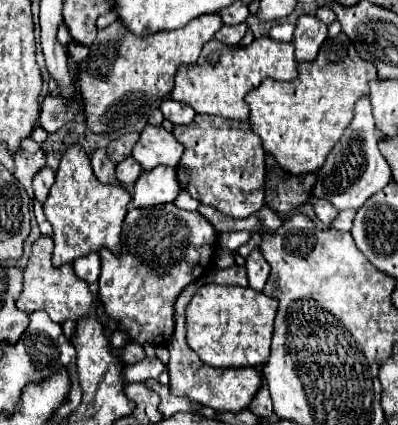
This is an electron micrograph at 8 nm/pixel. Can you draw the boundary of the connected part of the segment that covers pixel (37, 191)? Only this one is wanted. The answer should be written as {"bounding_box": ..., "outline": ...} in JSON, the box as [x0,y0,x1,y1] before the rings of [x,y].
{"bounding_box":[34,167,54,203],"outline":[[[42,167],[36,175],[34,175],[34,195],[40,203],[46,201],[46,195],[50,191],[54,183],[54,171],[50,167]]]}

